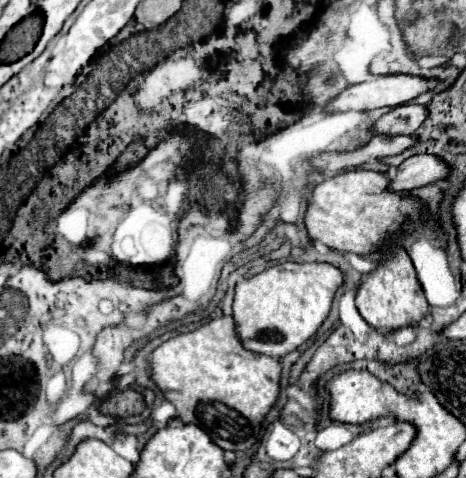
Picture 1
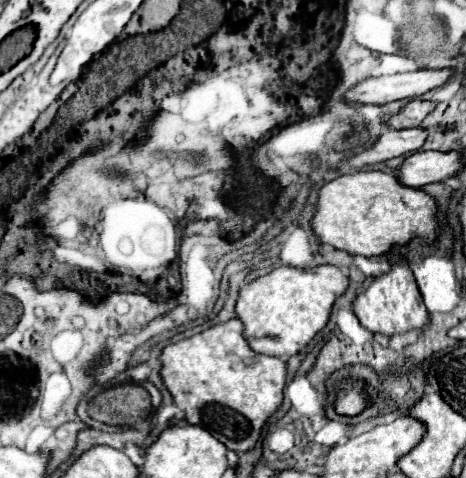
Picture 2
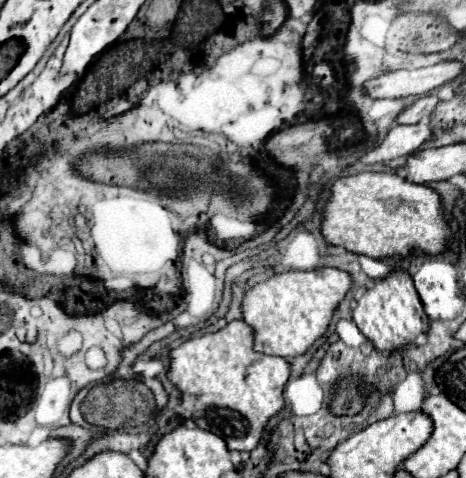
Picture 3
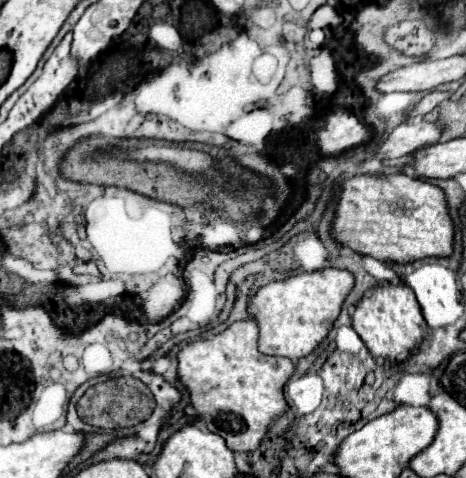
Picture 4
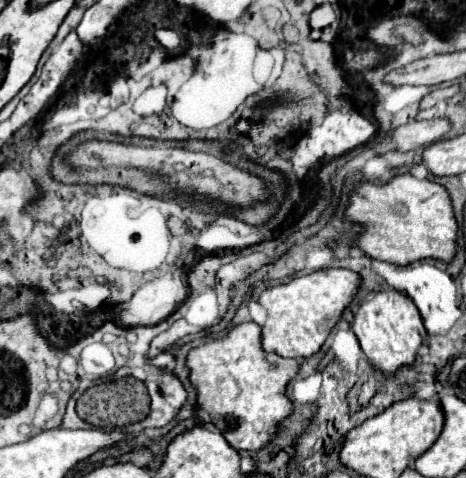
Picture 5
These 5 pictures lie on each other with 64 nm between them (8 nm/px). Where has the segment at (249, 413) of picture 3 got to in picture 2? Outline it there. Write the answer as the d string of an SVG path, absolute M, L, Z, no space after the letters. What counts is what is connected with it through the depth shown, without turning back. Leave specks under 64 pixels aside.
M232 318L192 338L184 338L176 344L166 346L162 352L162 380L174 396L174 404L186 412L186 420L190 424L208 430L222 444L226 444L228 450L246 452L256 446L262 426L282 404L282 390L286 384L286 362L282 362L280 358L252 352L244 338L244 324L238 318Z

